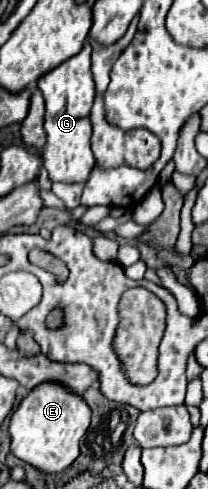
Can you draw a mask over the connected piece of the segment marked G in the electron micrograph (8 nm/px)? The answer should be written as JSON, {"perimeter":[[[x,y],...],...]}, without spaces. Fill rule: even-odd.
{"perimeter":[[[87,42],[79,54],[71,56],[57,68],[49,70],[37,80],[37,88],[45,100],[45,146],[41,150],[43,168],[49,172],[53,182],[85,182],[95,164],[95,156],[91,152],[91,102],[95,98],[95,82],[91,76],[91,44]]]}

